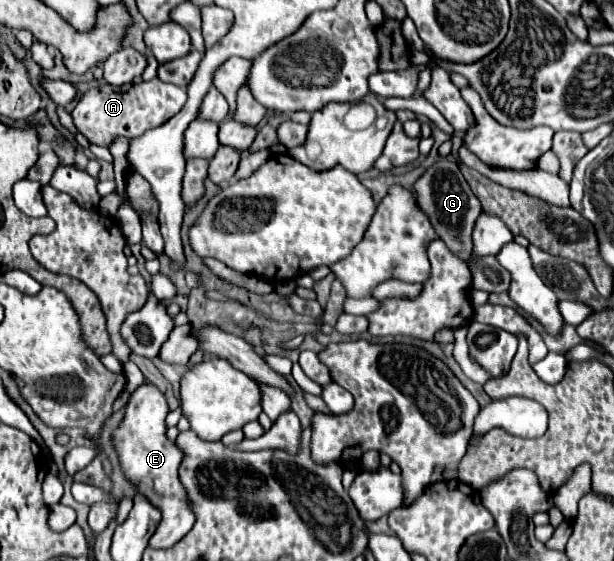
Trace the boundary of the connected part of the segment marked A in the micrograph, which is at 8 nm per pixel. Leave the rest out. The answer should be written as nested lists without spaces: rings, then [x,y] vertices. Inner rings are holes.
[[[160,79],[128,83],[124,87],[100,85],[86,93],[82,93],[72,117],[82,135],[90,139],[94,145],[108,147],[114,137],[140,137],[144,131],[156,129],[168,119],[172,119],[186,103],[186,89],[170,83],[162,83]]]

